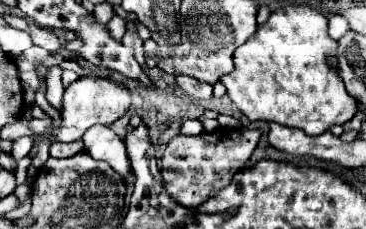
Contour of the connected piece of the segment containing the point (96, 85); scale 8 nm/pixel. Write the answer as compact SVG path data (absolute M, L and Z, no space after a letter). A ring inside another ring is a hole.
M85 76L85 78L79 78L75 80L71 86L67 86L65 90L65 96L63 96L63 110L61 110L61 126L55 126L55 118L53 120L39 120L39 118L31 118L29 120L29 126L33 128L33 132L37 132L37 138L35 138L35 146L31 150L31 158L35 156L37 152L37 146L45 140L49 142L73 142L73 140L79 140L87 128L95 126L95 124L113 124L115 120L119 120L121 116L125 116L131 108L131 92L123 86L123 84L117 84L109 78L95 78L95 76ZM39 132L49 132L51 136L41 136Z

